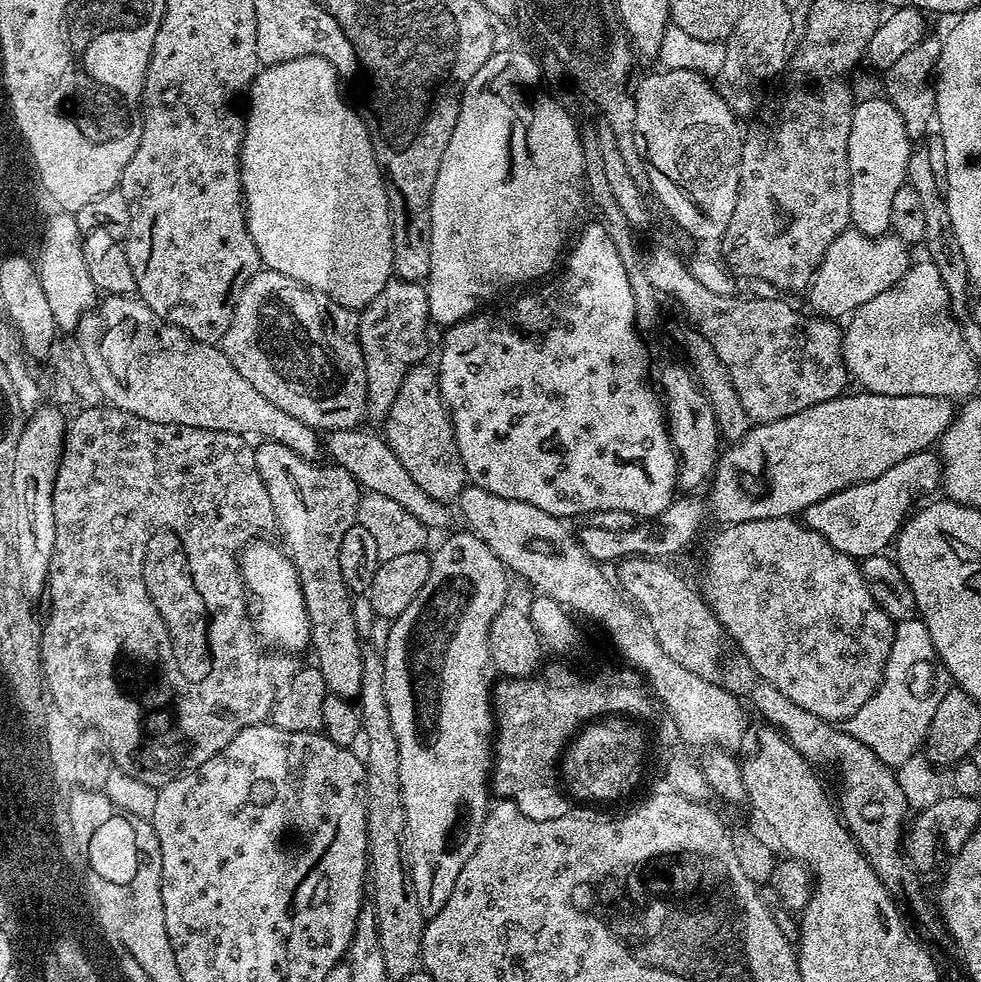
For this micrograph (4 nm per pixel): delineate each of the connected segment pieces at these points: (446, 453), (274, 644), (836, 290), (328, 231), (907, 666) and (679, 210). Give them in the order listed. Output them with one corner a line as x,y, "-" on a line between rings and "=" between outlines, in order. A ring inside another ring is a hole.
424,362
418,363
406,374
383,421
382,435
390,450
398,454
398,462
406,466
410,478
414,478
414,482
418,482
430,498
452,502
466,487
464,463
454,438
452,415
442,398
437,369
427,368
426,365
=
268,538
253,539
252,543
247,544
238,557
240,561
240,575
244,577
244,587
247,595
250,597
250,612
254,617
254,627
259,639
269,649
296,650
292,648
308,648
310,631
307,608
303,600
303,590
300,588
299,574
296,572
292,557
279,543
277,544
271,544
=
849,226
834,242
830,244
816,275
806,289
808,304
813,313
819,317
851,317
870,298
878,298
899,282
910,267
908,260
909,245
895,234
867,236
=
303,56
294,58
290,62
269,64
261,67
246,93
246,100
252,105
246,108
244,121
244,141
240,147
240,187
244,190
244,215
248,217
250,238
254,238
254,246
260,255
260,263
267,271
286,274
294,278
299,284
319,292
321,296
328,296
344,308
359,310
365,308
393,279
394,254
398,244
392,241
392,208
388,205
389,185
386,177
376,161
373,133
368,133
366,125
360,121
360,116
340,97
340,80
337,70
329,60
321,56
=
913,618
895,625
888,661
876,692
846,722
846,731
870,746
882,762
896,770
925,747
934,714
950,687
950,677
936,655
936,647
923,620
-
916,680
928,680
928,697
916,693
=
664,68
657,71
634,88
637,134
644,161
649,167
652,191
673,220
694,239
719,241
727,230
738,200
740,163
746,137
744,132
740,133
741,121
720,97
717,85
709,77
694,70

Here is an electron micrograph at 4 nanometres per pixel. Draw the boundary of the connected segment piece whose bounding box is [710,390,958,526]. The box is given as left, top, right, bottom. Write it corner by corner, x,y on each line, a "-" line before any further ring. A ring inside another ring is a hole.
856,390
853,396
848,395
841,394
834,397
833,400
818,402
817,405
812,405
808,409
798,410
797,413
786,418
779,418
778,421
766,422
765,424
757,423
748,429
747,435
743,436
742,439
723,449
720,459
716,461
716,470
710,481
712,512
721,520
719,522
721,525
741,524
742,522
754,522
755,520
765,520
766,518
782,518
783,516
795,517
797,514
803,513
804,509
814,502
818,502
838,490
849,488
851,484
861,484
867,480
878,478
882,474
886,474
886,470
890,470
890,466
898,466
898,462
902,462
902,458
910,458
910,454
918,454
931,449
939,441
944,431
950,427
952,419
956,417
958,411
957,405
952,405
955,403
947,396
927,396
926,394
891,396
890,394
874,394
863,390

